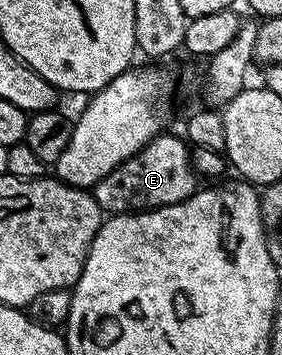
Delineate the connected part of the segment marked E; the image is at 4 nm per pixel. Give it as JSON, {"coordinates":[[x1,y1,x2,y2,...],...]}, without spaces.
{"coordinates":[[163,133,156,136,144,149,140,149,128,161,121,163,108,177,104,177,95,187,92,194,98,202,99,209,107,216,129,215,140,211,155,211,158,207,171,207,192,198,200,187,200,176,192,162,192,151,185,138]]}

